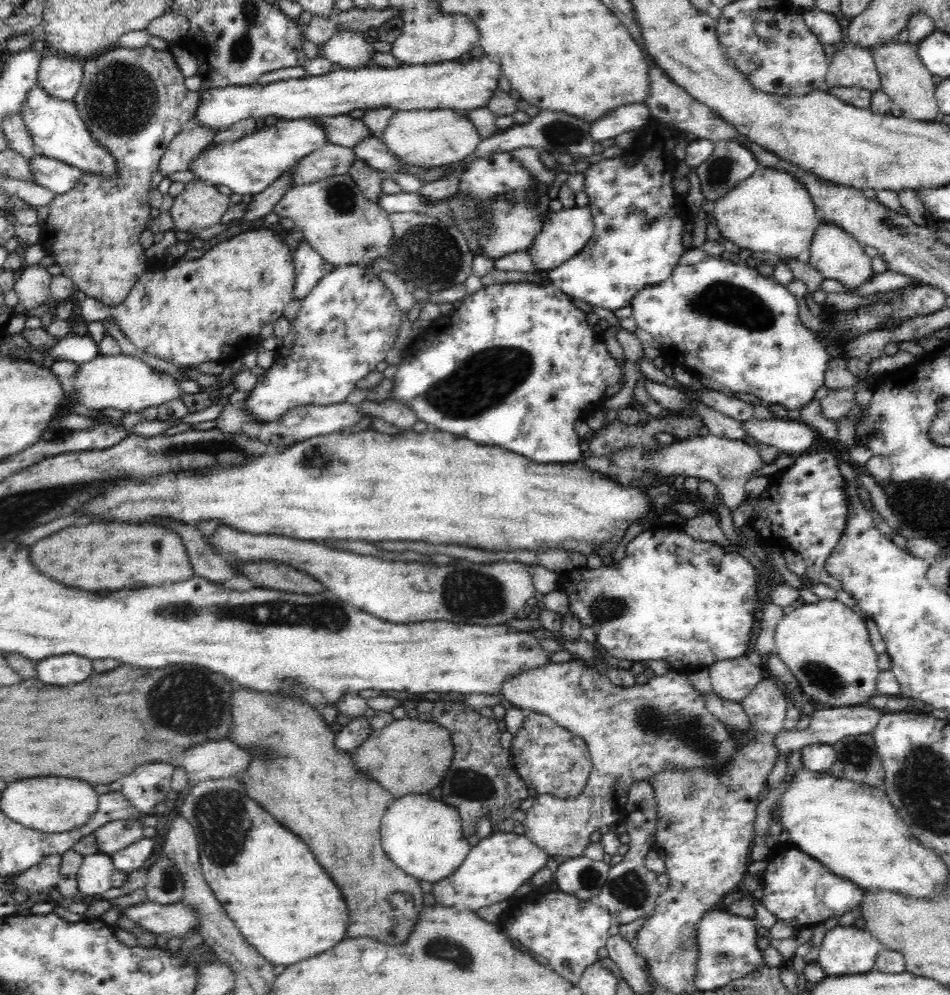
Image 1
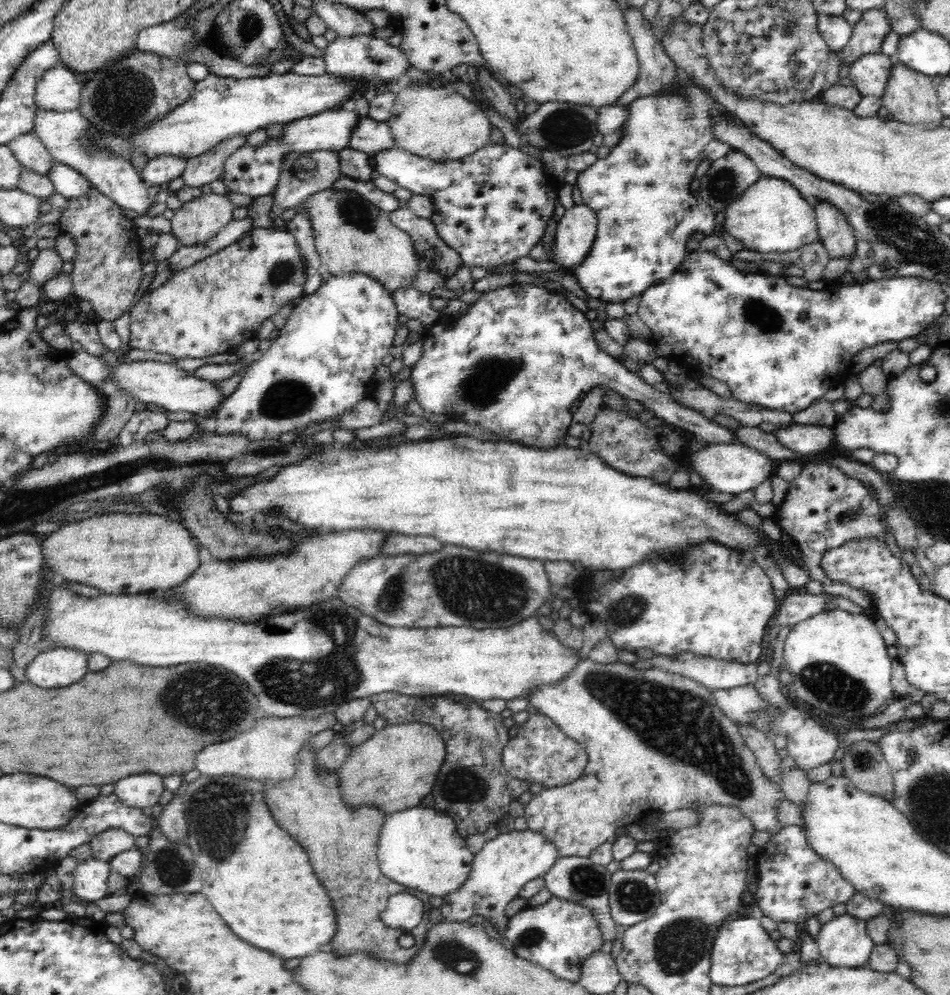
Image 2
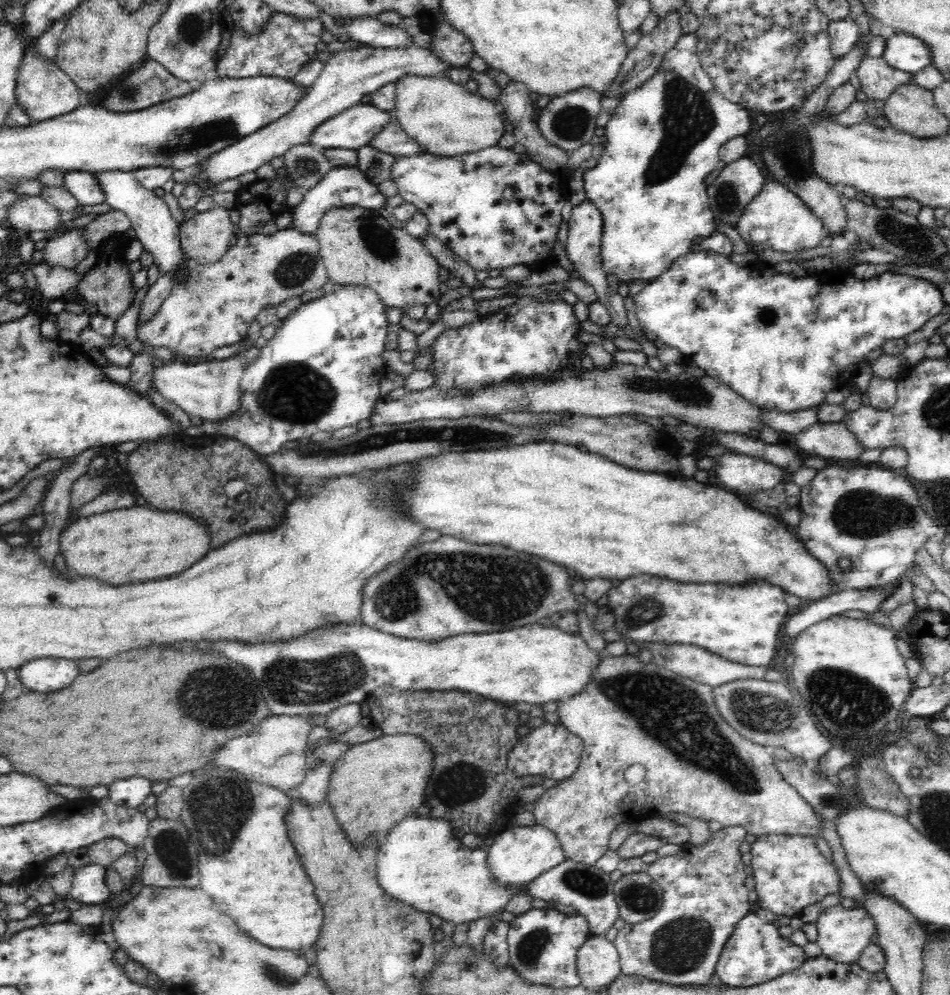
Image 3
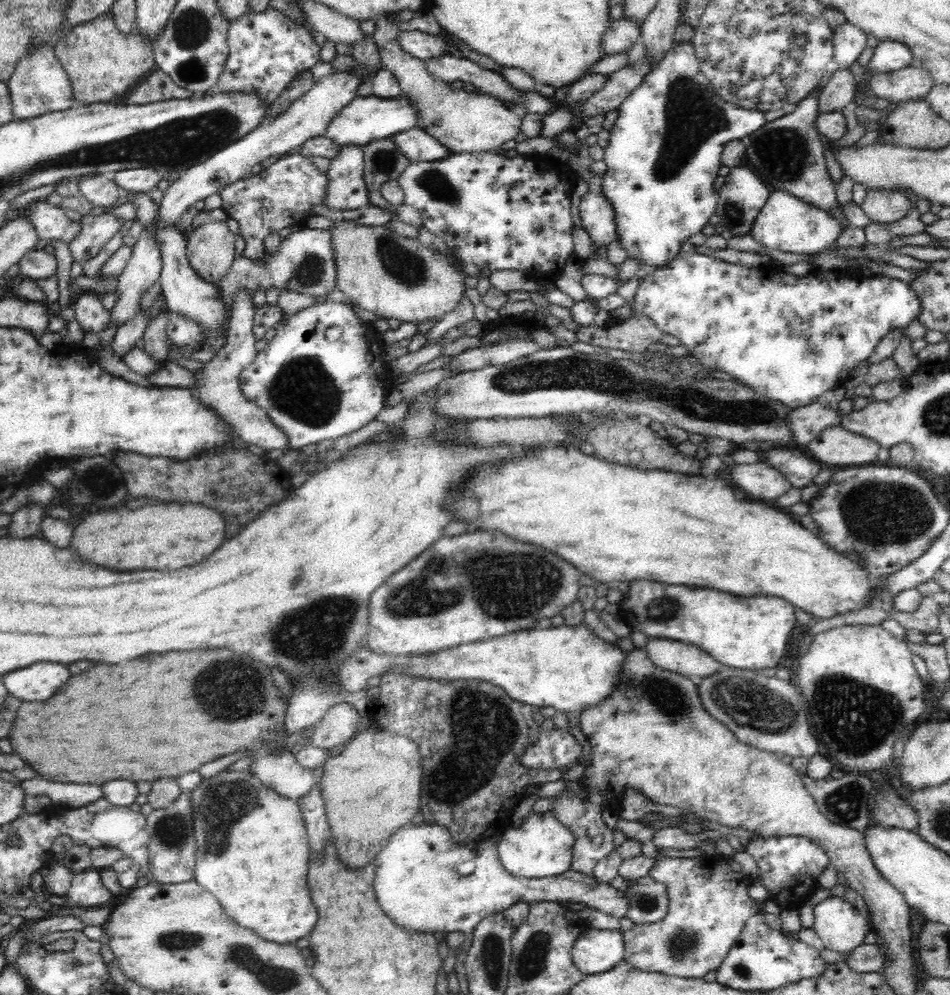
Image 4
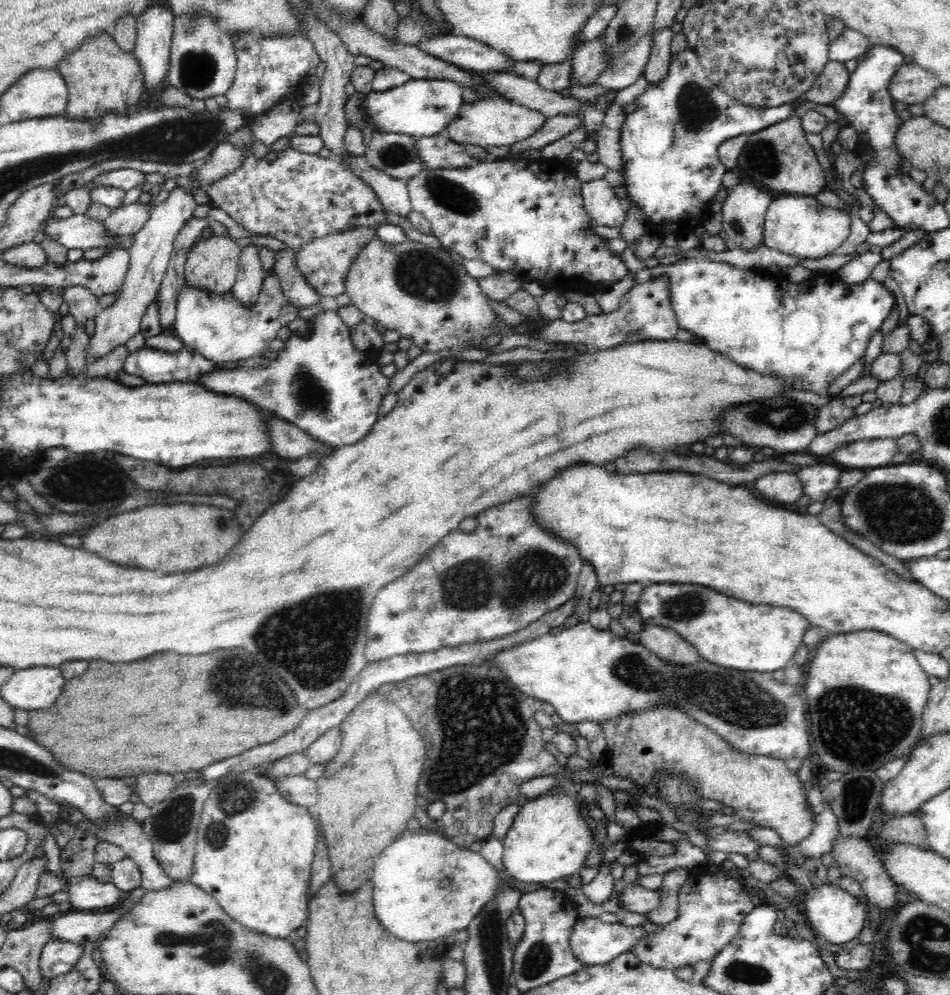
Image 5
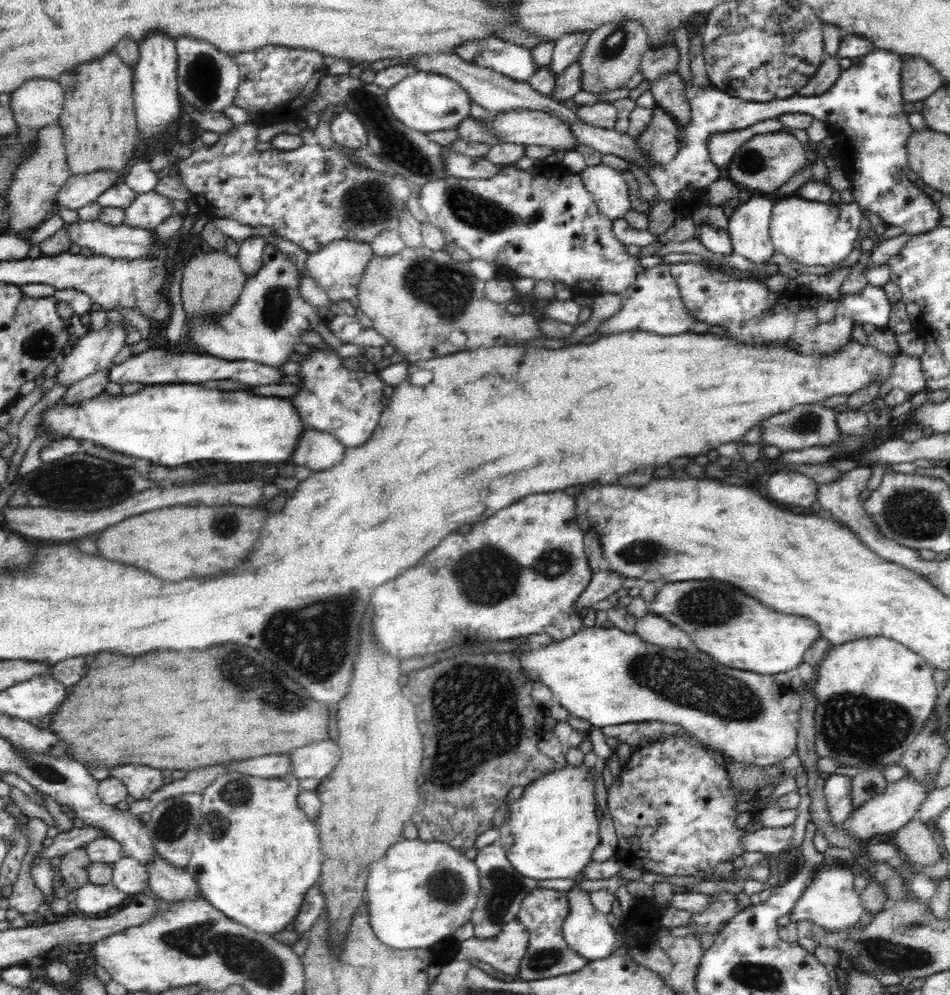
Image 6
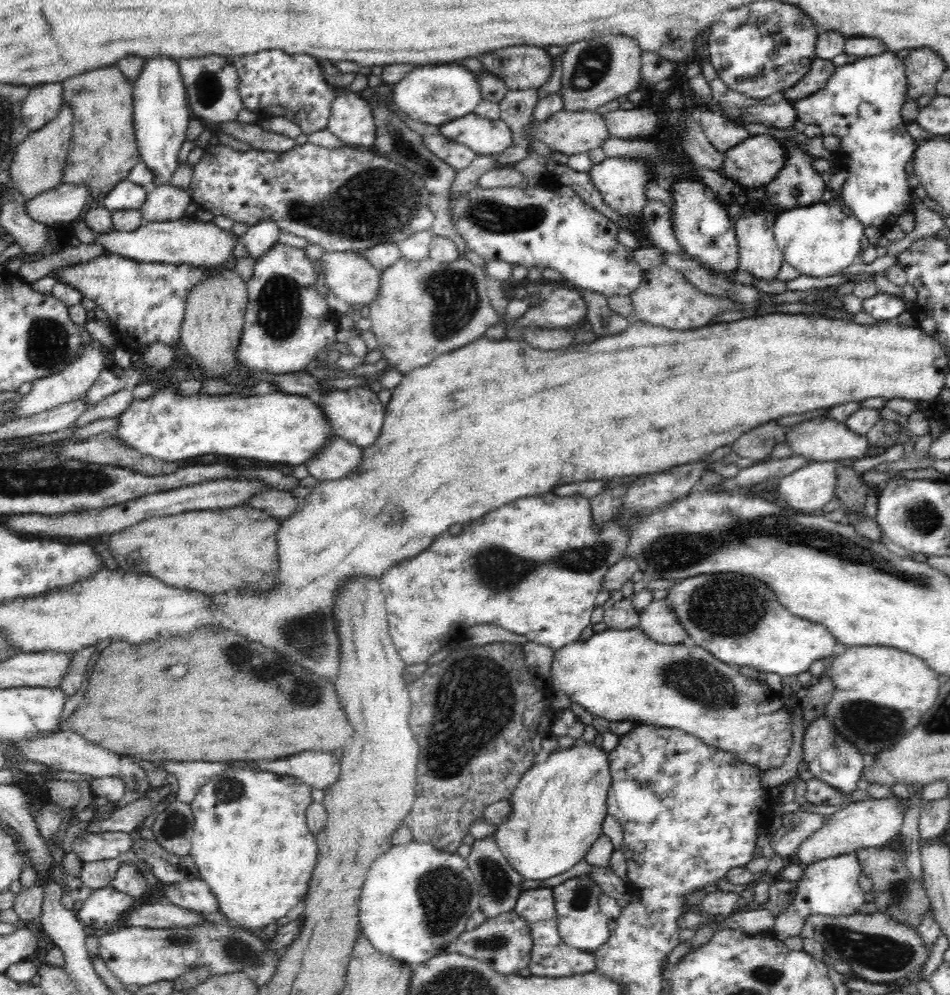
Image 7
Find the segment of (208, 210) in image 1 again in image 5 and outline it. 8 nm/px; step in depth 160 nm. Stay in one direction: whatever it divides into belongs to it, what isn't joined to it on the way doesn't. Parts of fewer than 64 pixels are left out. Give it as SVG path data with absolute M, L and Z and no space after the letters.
M212 235L207 239L200 238L188 251L185 262L184 281L188 287L216 295L232 293L232 288L237 280L240 246L230 235Z

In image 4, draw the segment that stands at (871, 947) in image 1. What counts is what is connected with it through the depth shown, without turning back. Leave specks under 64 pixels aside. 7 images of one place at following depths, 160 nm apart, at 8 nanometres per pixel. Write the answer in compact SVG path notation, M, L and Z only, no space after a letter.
M831 895L826 900L822 900L820 904L814 907L813 917L815 922L811 928L822 939L824 948L842 952L845 956L851 953L854 948L860 946L866 935L872 931L871 924L867 919L868 916L859 912L856 907L843 897Z

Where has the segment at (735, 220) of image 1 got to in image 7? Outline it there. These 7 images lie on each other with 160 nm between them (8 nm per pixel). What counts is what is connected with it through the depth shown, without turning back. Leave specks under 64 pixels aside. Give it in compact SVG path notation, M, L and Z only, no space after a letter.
M834 197L828 203L796 206L777 213L773 231L784 262L804 276L820 278L840 275L858 261L864 226L839 197Z

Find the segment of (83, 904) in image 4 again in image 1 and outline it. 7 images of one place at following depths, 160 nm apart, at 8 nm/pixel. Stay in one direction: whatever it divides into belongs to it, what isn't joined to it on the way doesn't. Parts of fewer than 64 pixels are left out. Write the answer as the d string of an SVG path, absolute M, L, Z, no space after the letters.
M98 852L83 857L76 878L79 895L90 898L110 890L115 870L111 855Z

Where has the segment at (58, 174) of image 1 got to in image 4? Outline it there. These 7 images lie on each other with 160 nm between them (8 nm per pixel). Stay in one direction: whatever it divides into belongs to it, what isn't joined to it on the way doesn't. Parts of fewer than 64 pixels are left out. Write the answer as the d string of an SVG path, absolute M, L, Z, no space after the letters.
M107 174L94 175L90 178L82 178L78 182L80 194L86 197L94 206L109 207L114 204L124 192L120 186L108 179Z

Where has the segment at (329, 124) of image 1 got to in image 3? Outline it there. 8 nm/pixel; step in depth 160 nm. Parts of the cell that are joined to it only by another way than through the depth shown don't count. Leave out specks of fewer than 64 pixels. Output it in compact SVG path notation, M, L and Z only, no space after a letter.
M390 122L370 140L370 145L376 149L387 152L394 156L420 156L424 149L418 145L418 142L406 134L404 129L398 126L398 123Z

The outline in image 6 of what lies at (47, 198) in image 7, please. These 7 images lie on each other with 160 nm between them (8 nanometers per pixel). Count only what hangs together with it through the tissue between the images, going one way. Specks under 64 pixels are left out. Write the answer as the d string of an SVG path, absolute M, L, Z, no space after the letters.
M98 170L98 172L76 176L70 175L55 196L56 210L52 210L52 214L60 208L78 210L86 204L96 202L101 194L104 194L118 182L118 178L122 176L121 171Z

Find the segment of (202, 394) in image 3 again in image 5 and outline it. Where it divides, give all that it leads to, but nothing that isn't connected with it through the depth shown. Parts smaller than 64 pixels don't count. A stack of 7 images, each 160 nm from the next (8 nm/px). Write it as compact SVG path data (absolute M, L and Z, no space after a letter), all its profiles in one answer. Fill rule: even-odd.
M248 245L241 249L238 263L237 280L232 288L232 295L252 308L259 298L266 271L262 268L258 249ZM270 418L268 437L272 450L284 460L298 460L308 454L323 458L329 448L329 444L314 439L298 426L278 418Z

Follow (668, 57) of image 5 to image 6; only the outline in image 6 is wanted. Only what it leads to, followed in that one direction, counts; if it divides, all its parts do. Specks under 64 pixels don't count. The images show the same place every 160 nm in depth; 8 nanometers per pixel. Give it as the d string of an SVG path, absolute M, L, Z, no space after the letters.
M677 72L668 73L650 86L655 104L659 104L679 124L688 124L692 113L690 113L688 97L684 93L685 83Z

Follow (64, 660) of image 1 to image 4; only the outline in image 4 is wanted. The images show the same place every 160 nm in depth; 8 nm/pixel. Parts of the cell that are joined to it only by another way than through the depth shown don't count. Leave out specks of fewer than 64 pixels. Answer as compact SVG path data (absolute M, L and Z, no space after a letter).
M39 662L2 677L9 694L22 702L46 702L70 678L70 672L64 664Z

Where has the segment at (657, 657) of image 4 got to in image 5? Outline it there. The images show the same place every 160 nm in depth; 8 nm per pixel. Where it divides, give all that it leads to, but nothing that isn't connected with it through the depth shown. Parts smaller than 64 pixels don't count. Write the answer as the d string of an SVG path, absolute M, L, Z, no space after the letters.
M643 623L638 642L652 650L652 653L656 653L662 660L684 665L700 660L696 647L670 627Z

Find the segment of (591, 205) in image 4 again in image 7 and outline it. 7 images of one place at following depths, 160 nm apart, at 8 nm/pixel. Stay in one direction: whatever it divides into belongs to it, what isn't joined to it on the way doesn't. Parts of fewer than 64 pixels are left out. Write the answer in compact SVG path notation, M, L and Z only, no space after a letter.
M606 157L601 163L592 165L588 174L594 186L600 191L602 199L606 201L606 205L610 205L610 208L620 212L625 217L628 214L639 216L649 200L646 197L644 185L651 180L651 171L648 169L648 165L640 159Z

